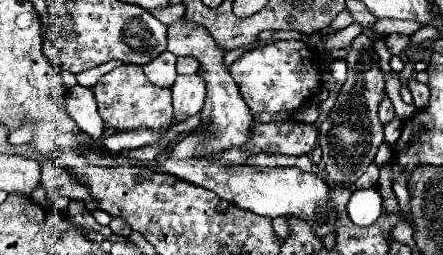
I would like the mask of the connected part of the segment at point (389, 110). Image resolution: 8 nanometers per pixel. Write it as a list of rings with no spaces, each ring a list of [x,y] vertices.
[[[384,96],[384,98],[382,98],[380,108],[378,108],[378,114],[380,114],[382,124],[390,122],[390,120],[396,116],[396,114],[394,114],[394,106],[392,106],[392,102],[390,102],[390,98],[388,98],[388,96]]]

